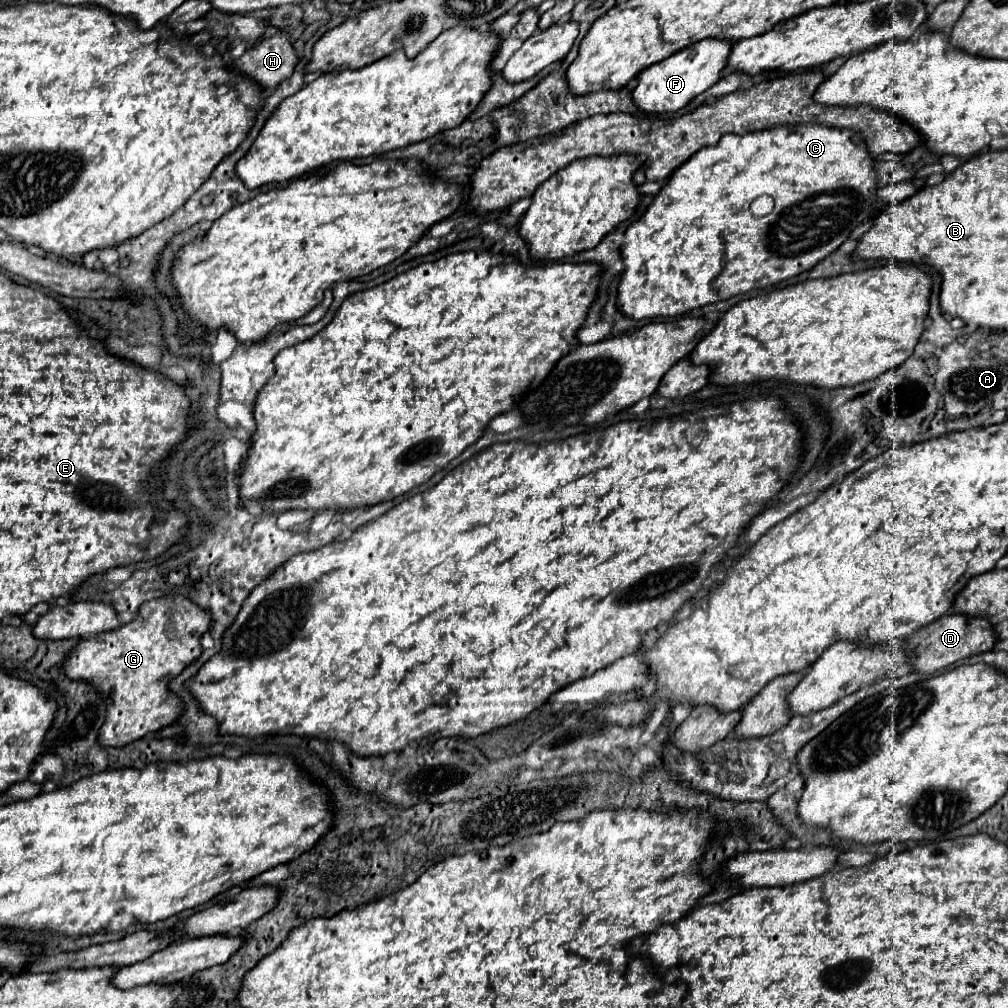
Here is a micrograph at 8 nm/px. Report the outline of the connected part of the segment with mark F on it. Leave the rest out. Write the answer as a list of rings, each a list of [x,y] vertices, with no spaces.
[[[700,40],[666,60],[644,68],[638,74],[638,84],[632,90],[632,102],[646,114],[658,112],[676,112],[686,106],[692,98],[708,90],[720,80],[720,72],[726,66],[726,58],[732,44],[724,44],[724,40]]]

